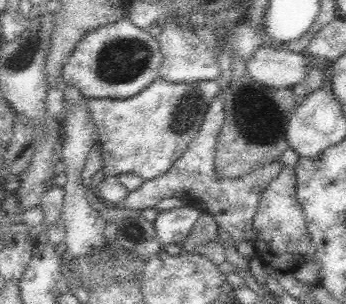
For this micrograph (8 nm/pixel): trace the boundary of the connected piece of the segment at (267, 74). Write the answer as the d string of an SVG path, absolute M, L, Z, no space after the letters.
M260 47L255 55L246 60L249 76L268 87L294 87L304 81L308 73L306 57L300 53L288 53L282 49Z

